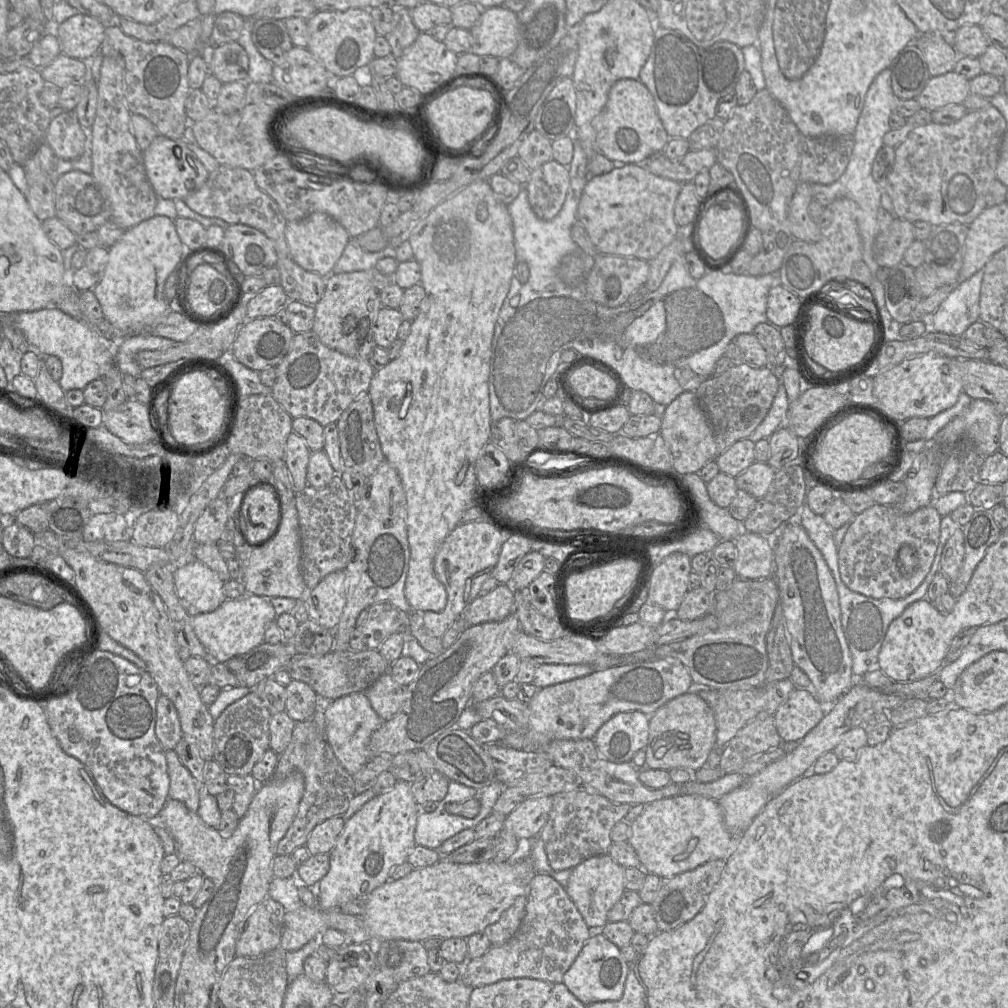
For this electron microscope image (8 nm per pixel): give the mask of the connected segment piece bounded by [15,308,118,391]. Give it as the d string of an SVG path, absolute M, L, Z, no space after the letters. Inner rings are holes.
M56 308L17 312L15 324L24 334L29 349L41 356L53 355L62 363L62 376L58 383L64 391L83 390L86 385L103 373L103 366L115 364L116 344L91 330L83 322Z

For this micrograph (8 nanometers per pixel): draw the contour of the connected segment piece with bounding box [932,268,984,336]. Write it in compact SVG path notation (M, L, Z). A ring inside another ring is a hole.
M984 268L958 285L932 315L936 332L962 336L966 329L979 320L980 290Z

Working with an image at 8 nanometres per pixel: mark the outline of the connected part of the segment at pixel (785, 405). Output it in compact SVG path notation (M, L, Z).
M786 366L771 367L778 379L778 390L766 417L755 431L748 437L754 443L761 439L768 439L776 430L785 424L790 401L783 382L783 372Z

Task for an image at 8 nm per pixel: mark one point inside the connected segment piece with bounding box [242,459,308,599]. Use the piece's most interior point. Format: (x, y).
(274, 570)

